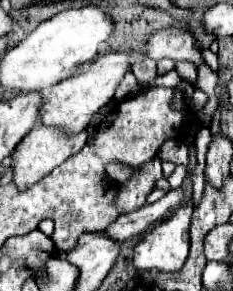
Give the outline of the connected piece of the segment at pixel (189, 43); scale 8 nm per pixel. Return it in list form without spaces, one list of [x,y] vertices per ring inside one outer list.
[[[167,28],[157,32],[147,46],[147,56],[153,60],[171,58],[171,60],[189,60],[193,64],[201,62],[201,50],[195,46],[195,40],[189,30]]]

